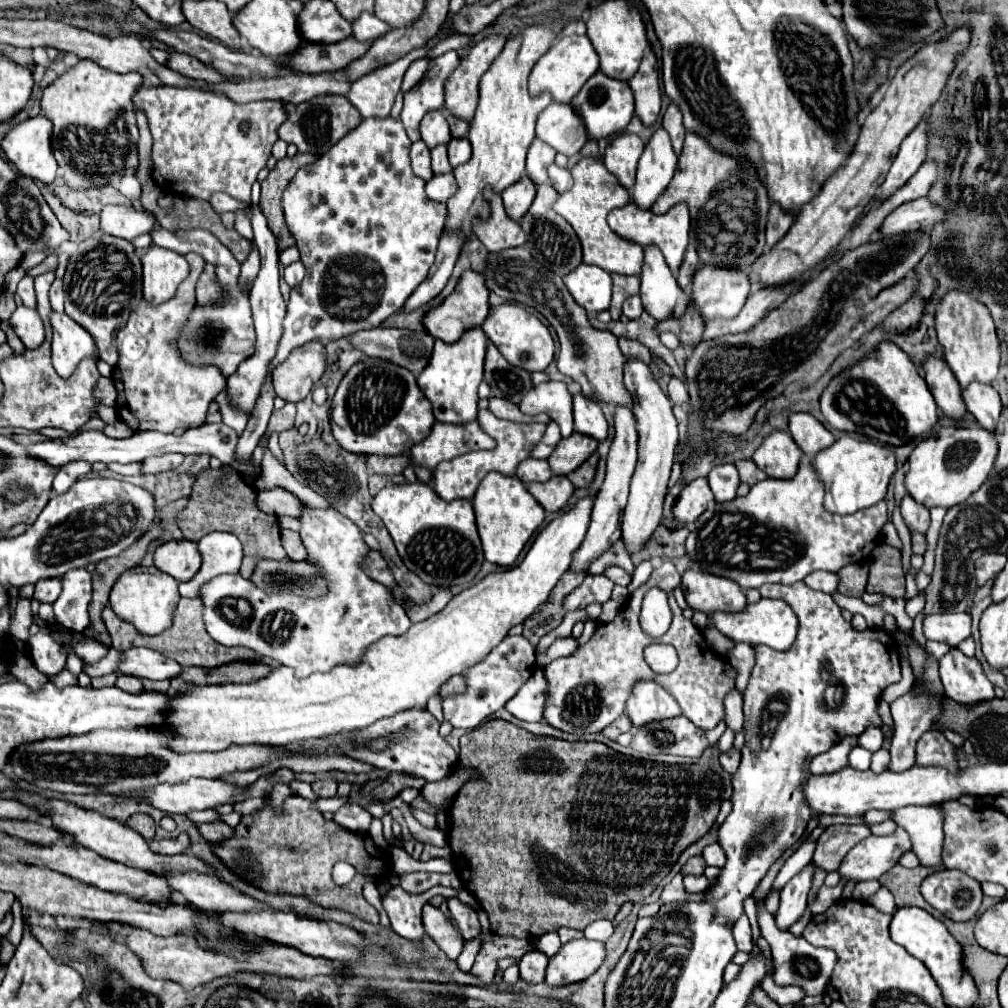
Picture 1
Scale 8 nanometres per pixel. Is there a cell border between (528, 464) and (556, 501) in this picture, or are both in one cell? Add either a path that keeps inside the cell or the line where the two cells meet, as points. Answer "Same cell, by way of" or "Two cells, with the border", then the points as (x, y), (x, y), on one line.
Two cells, with the border (527, 486), (533, 482), (549, 481), (553, 477), (553, 475)

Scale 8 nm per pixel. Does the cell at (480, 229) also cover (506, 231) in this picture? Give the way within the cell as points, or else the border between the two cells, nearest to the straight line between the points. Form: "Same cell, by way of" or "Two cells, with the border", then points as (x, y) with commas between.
Same cell, by way of (493, 233)

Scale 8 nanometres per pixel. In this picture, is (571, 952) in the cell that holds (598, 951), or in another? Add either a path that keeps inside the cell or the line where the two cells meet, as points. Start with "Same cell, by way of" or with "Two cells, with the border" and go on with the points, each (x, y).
Same cell, by way of (585, 948)

